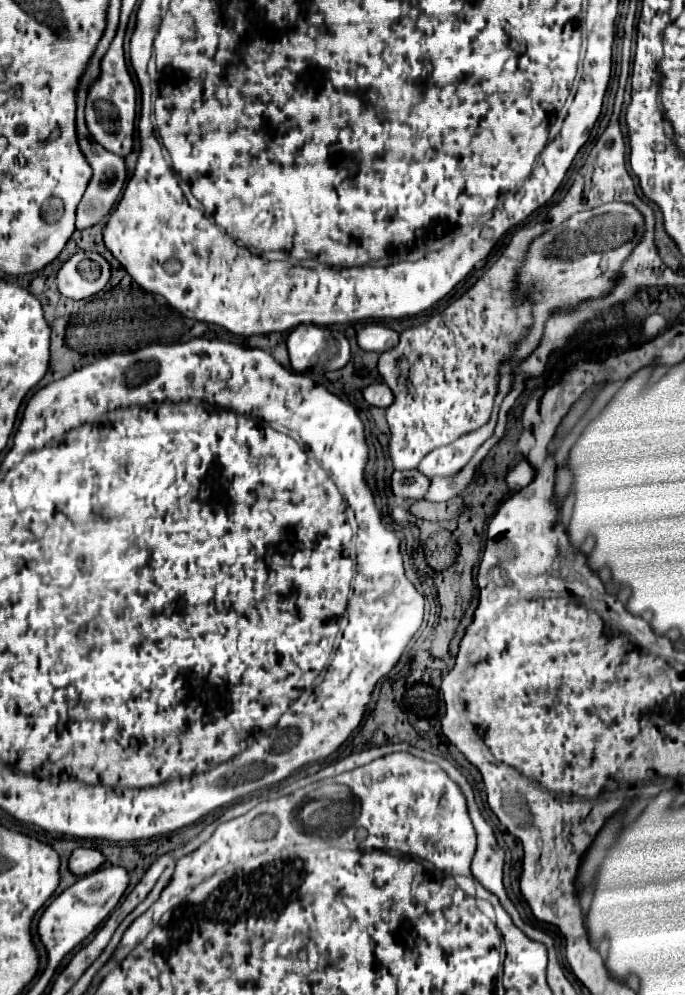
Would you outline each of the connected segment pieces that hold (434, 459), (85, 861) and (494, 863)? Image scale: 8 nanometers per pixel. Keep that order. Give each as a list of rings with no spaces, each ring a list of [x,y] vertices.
[[[494,410],[492,418],[486,426],[478,428],[476,432],[460,436],[456,442],[452,442],[448,446],[440,446],[440,448],[432,450],[420,462],[418,470],[422,474],[426,474],[428,478],[432,478],[432,476],[452,476],[454,472],[460,472],[470,462],[474,452],[494,434],[494,426],[496,426],[496,410]]]
[[[76,848],[70,856],[70,870],[78,876],[98,870],[106,862],[106,856],[94,848]]]
[[[446,760],[446,772],[450,774],[450,778],[462,788],[462,792],[464,792],[464,796],[466,796],[466,800],[468,800],[468,810],[470,810],[470,818],[472,818],[472,824],[474,824],[474,828],[476,828],[476,834],[478,834],[478,850],[476,850],[476,856],[474,856],[474,860],[472,860],[472,874],[474,874],[474,878],[486,888],[486,890],[490,890],[492,894],[496,894],[498,896],[498,900],[500,900],[500,904],[504,906],[504,910],[512,916],[512,920],[514,920],[514,924],[530,938],[530,940],[536,940],[536,942],[542,942],[546,948],[548,948],[548,952],[550,952],[550,966],[548,966],[548,970],[550,970],[550,974],[562,974],[560,972],[560,964],[558,964],[558,960],[556,960],[556,954],[554,954],[554,940],[546,934],[546,932],[542,932],[542,930],[538,930],[538,928],[532,928],[532,926],[528,926],[528,924],[524,924],[522,922],[522,918],[520,918],[520,914],[518,914],[518,910],[516,910],[516,906],[512,904],[512,900],[508,898],[508,894],[506,894],[506,890],[504,890],[504,880],[502,880],[502,876],[504,876],[504,850],[498,846],[498,842],[496,842],[496,838],[494,838],[494,832],[492,832],[492,828],[486,824],[486,820],[482,818],[482,814],[480,814],[480,810],[478,810],[478,804],[476,804],[476,800],[474,800],[474,792],[472,792],[472,786],[468,784],[468,780]]]

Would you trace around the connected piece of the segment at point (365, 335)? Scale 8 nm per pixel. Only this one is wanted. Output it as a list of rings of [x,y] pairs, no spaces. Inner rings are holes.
[[[366,324],[358,332],[358,344],[362,350],[386,352],[398,344],[398,332],[382,324]]]

